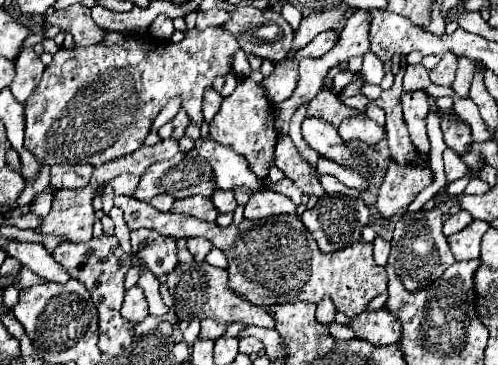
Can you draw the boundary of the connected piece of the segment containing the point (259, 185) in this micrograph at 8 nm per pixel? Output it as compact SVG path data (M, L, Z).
M197 139L195 149L199 155L203 155L215 173L215 183L223 191L233 191L237 187L247 187L249 191L265 191L267 181L257 177L247 159L243 155L235 153L227 145L219 145L213 139Z

